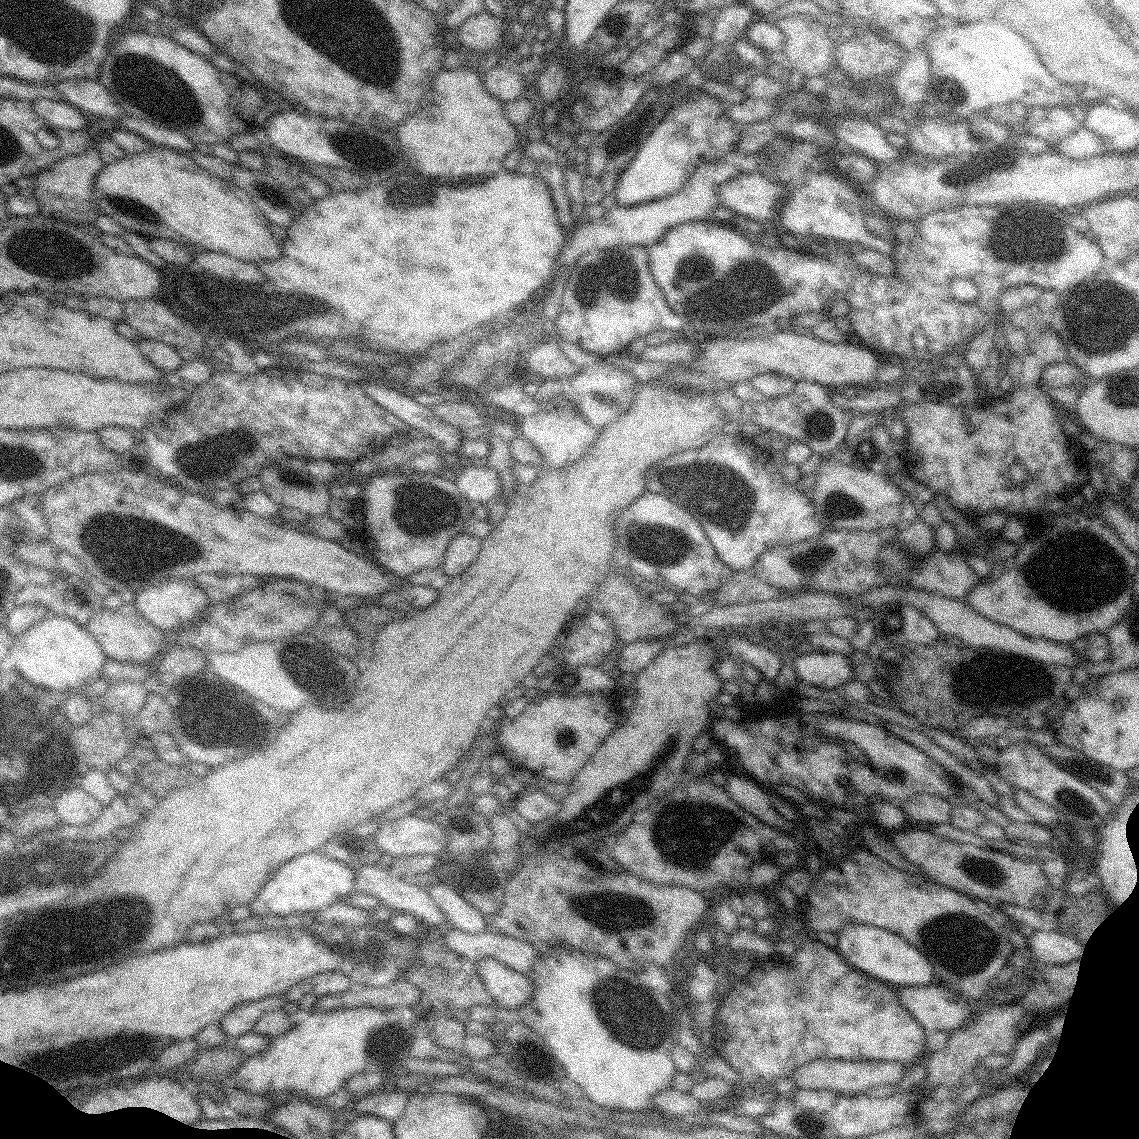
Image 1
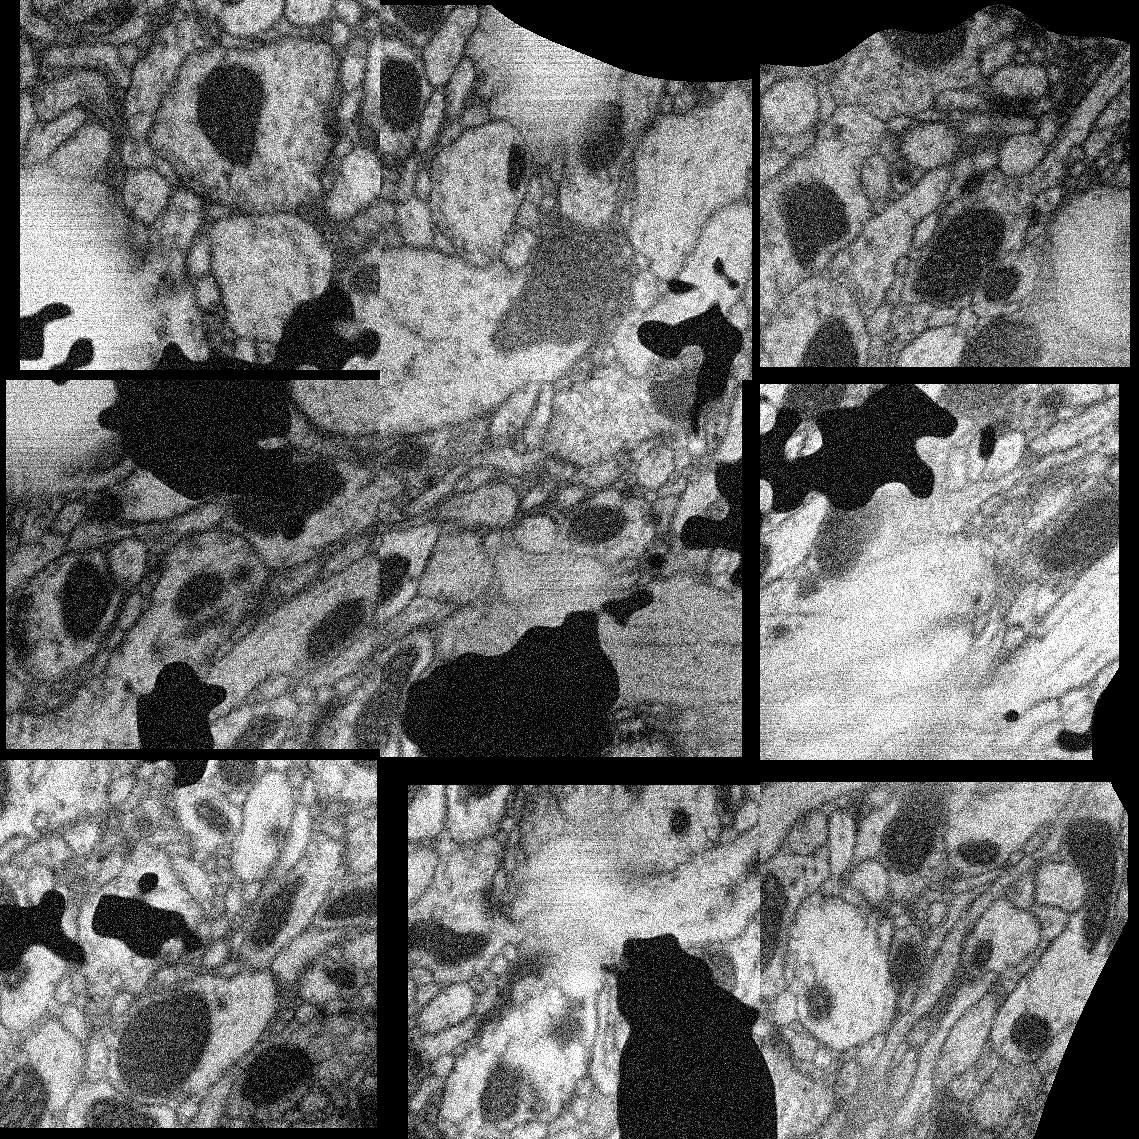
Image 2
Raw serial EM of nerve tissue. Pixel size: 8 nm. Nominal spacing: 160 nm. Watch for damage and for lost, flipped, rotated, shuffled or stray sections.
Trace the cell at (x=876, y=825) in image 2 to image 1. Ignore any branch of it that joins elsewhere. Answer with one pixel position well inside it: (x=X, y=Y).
(x=520, y=956)

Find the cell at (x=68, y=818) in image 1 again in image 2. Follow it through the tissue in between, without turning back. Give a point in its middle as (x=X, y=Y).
(x=1006, y=454)

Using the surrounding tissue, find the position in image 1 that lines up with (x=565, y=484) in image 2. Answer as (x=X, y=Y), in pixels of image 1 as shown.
(x=405, y=455)

